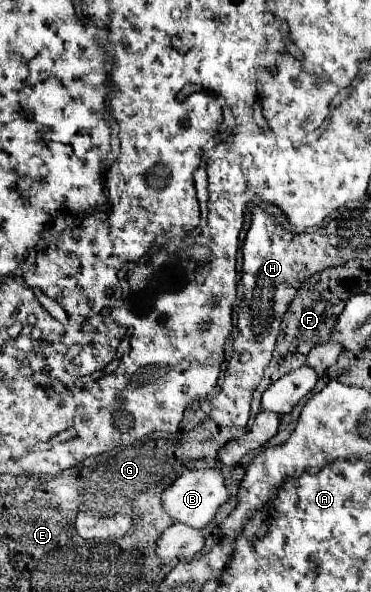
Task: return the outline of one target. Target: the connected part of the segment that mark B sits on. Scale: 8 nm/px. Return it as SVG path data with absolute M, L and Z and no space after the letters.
M194 469L194 471L184 471L164 493L162 493L162 503L168 511L168 515L174 521L182 521L192 527L206 527L216 511L230 499L230 493L224 483L224 475L220 469Z

